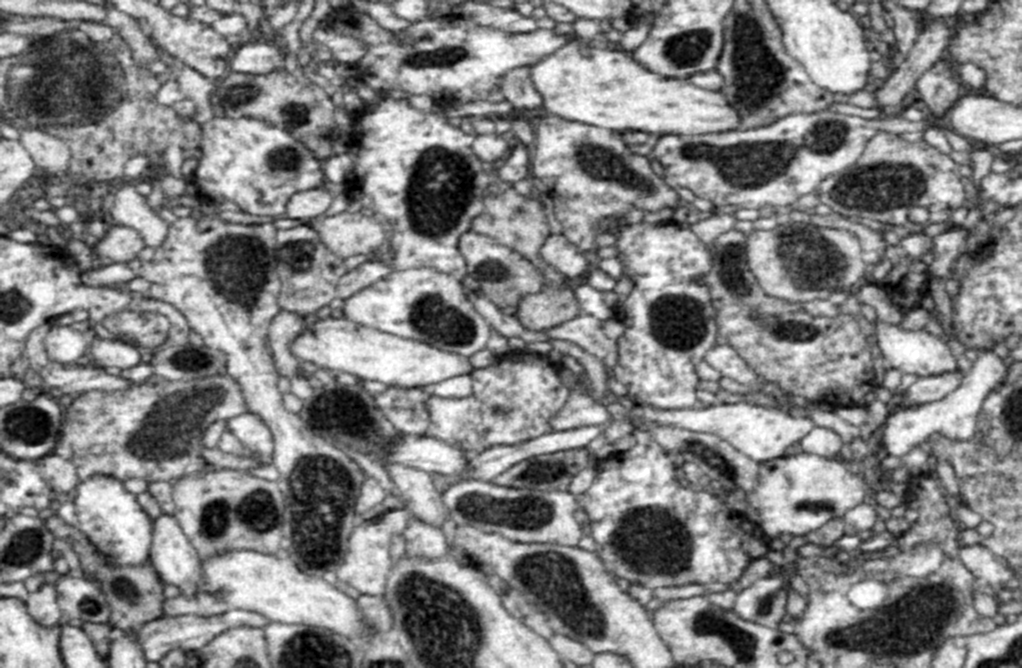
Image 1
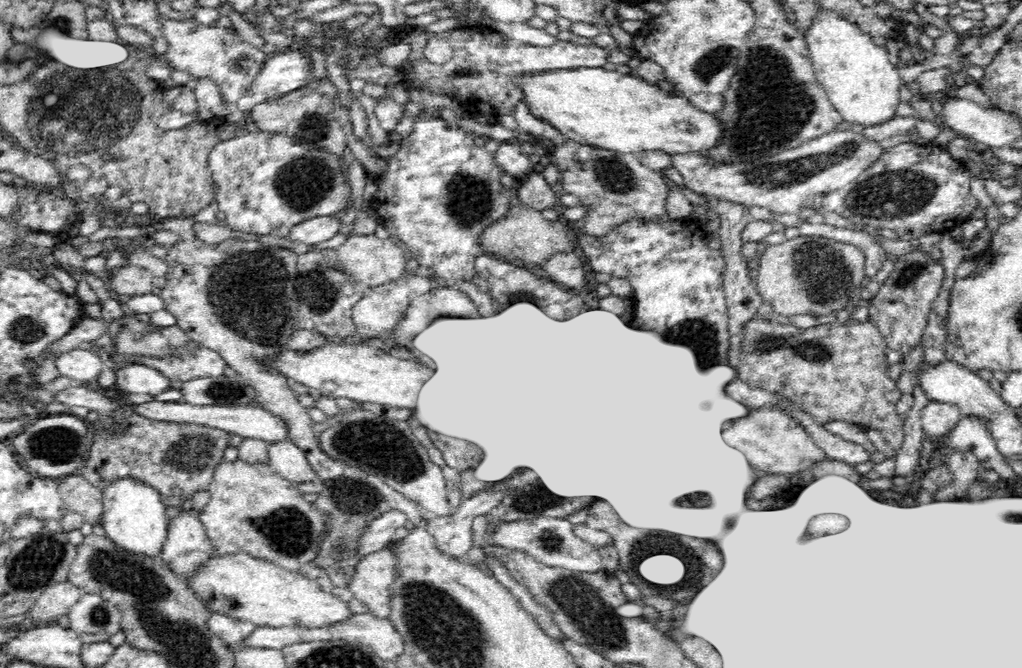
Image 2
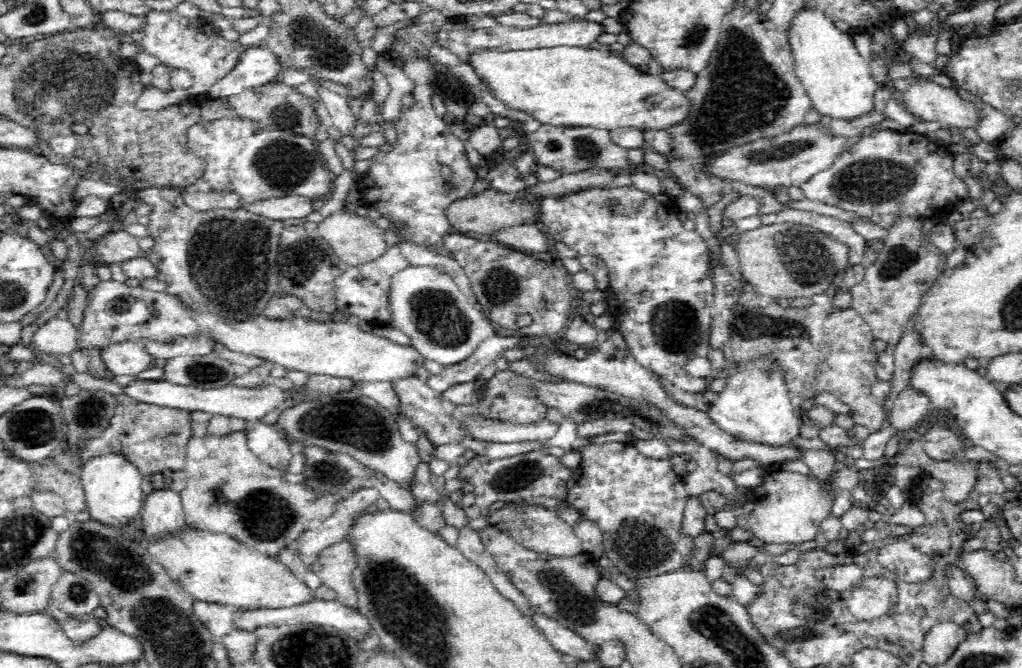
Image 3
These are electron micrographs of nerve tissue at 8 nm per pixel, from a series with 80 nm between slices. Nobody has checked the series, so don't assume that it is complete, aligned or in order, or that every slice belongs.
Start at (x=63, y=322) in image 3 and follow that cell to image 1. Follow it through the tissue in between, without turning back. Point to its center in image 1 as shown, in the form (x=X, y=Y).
(x=66, y=345)

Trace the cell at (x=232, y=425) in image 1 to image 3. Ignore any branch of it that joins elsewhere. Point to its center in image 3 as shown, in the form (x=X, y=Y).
(x=264, y=441)

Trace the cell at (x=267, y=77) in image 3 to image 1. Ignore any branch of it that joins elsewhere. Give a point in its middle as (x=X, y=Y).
(x=254, y=58)

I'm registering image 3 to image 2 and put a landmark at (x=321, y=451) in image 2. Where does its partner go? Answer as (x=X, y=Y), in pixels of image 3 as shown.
(x=292, y=429)

